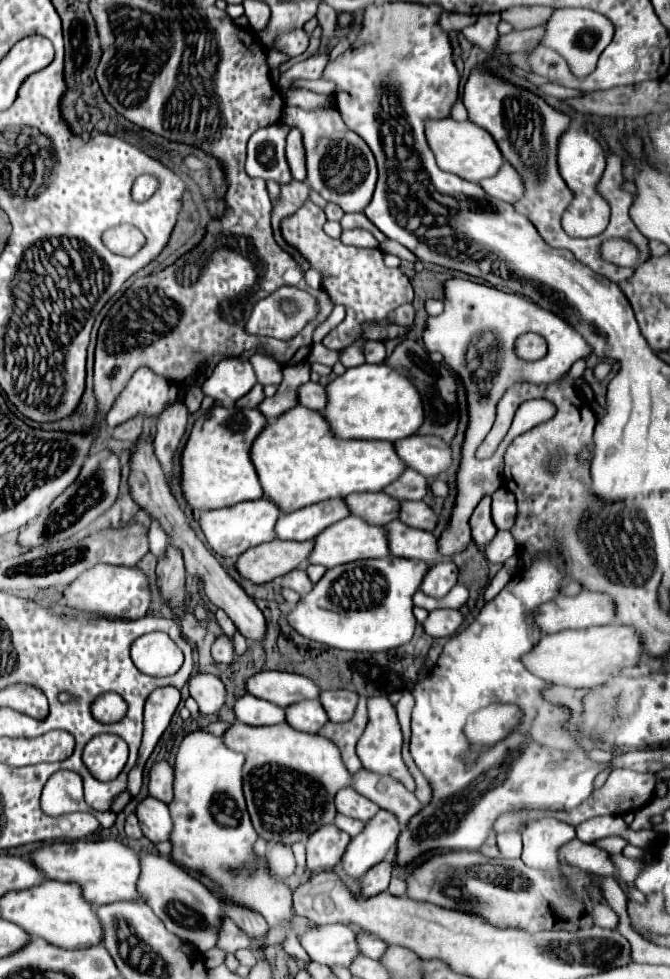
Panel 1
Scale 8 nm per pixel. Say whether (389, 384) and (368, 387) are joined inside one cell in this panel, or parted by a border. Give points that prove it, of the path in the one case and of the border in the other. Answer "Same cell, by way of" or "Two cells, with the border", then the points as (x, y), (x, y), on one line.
Same cell, by way of (389, 383)

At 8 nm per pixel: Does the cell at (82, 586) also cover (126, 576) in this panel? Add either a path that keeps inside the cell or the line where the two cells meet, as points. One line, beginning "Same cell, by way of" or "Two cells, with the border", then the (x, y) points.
Same cell, by way of (105, 590)

